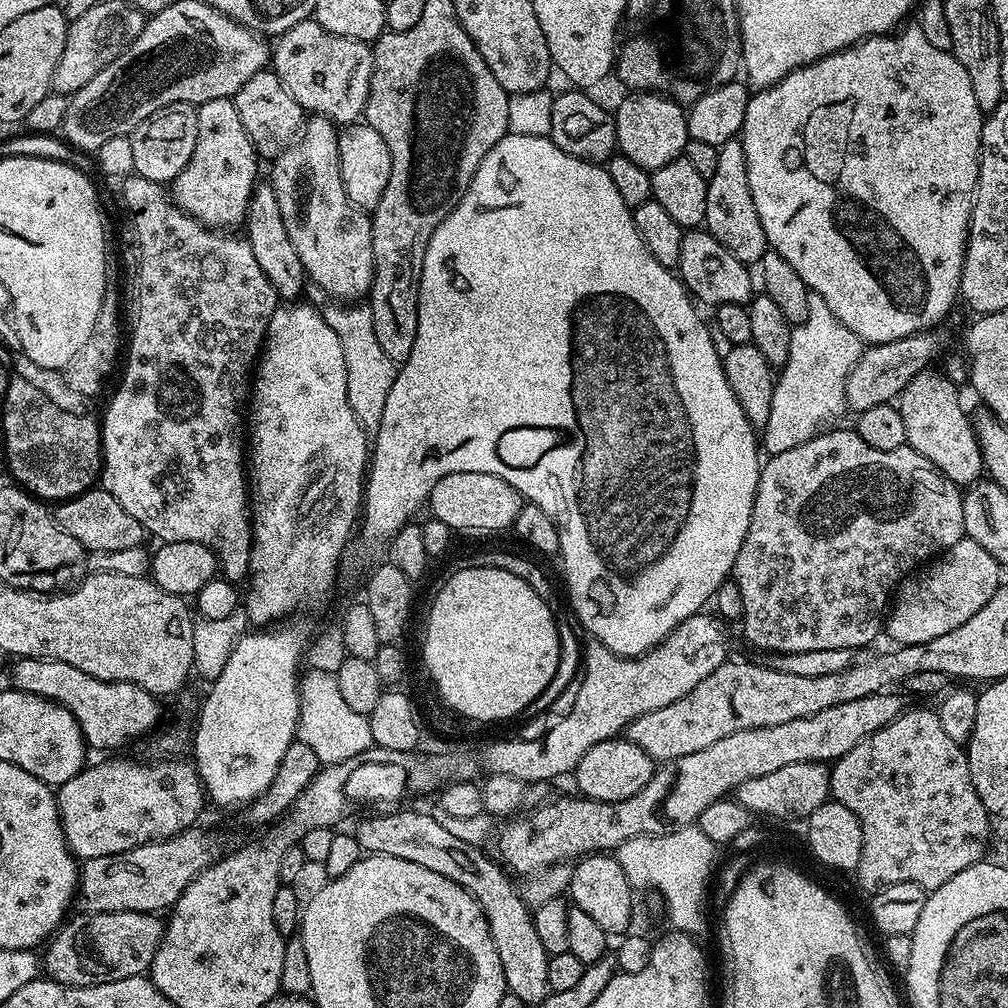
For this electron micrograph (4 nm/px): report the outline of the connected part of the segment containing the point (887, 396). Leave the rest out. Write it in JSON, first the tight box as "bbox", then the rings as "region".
{"bbox":[844,331,940,414],"region":[[[939,331],[919,332],[906,338],[898,338],[894,342],[867,345],[861,351],[858,362],[850,370],[846,378],[846,394],[844,403],[847,411],[859,414],[874,406],[893,403],[900,392],[919,372],[925,371],[928,364],[936,356],[940,348]]]}

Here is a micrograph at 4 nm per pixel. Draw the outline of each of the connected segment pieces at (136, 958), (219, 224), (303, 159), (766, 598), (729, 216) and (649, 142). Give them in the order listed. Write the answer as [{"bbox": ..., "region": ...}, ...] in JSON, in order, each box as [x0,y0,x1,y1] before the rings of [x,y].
[{"bbox":[42,912,166,988],"region":[[[84,912],[79,915],[73,915],[47,941],[42,952],[42,968],[47,979],[77,988],[142,976],[151,969],[166,927],[159,915],[150,912]]]},{"bbox":[170,98,258,230],"region":[[[214,98],[210,102],[196,108],[198,118],[198,142],[194,142],[194,154],[190,162],[170,184],[170,195],[184,212],[188,212],[201,224],[217,230],[235,229],[235,224],[243,225],[248,214],[248,203],[252,197],[252,189],[258,183],[256,163],[258,157],[255,146],[246,134],[246,126],[242,126],[242,118],[238,118],[236,101],[232,98]]]},{"bbox":[270,115,374,302],"region":[[[309,115],[299,136],[275,157],[270,182],[278,194],[286,234],[302,258],[305,277],[329,292],[336,302],[356,302],[367,297],[374,278],[372,217],[356,208],[342,186],[338,162],[338,128],[327,116]]]},{"bbox":[731,430,965,654],"region":[[[832,430],[821,431],[820,435],[815,436],[810,442],[802,442],[802,446],[786,450],[786,454],[768,456],[760,470],[758,488],[754,494],[754,506],[750,510],[750,524],[742,548],[738,550],[738,558],[734,562],[731,574],[731,579],[736,582],[742,594],[744,636],[760,652],[783,654],[839,648],[859,650],[866,647],[879,632],[882,632],[882,621],[885,619],[890,597],[900,581],[925,562],[931,561],[950,546],[957,544],[959,540],[965,539],[962,522],[964,498],[961,489],[946,479],[934,465],[926,462],[922,454],[907,446],[898,450],[874,450],[874,446],[862,442],[862,438],[854,430],[828,431]]]},{"bbox":[704,139,768,265],"region":[[[739,139],[731,140],[718,148],[718,166],[709,178],[706,190],[706,218],[704,224],[718,240],[744,265],[755,265],[764,257],[768,239],[762,230],[758,210],[754,210],[754,198],[750,198],[750,182],[746,178],[746,154]]]},{"bbox":[614,92,688,174],"region":[[[632,92],[614,108],[616,117],[616,146],[619,155],[630,158],[649,174],[656,172],[666,162],[681,159],[688,141],[688,117],[685,109],[669,96],[658,92]]]}]

